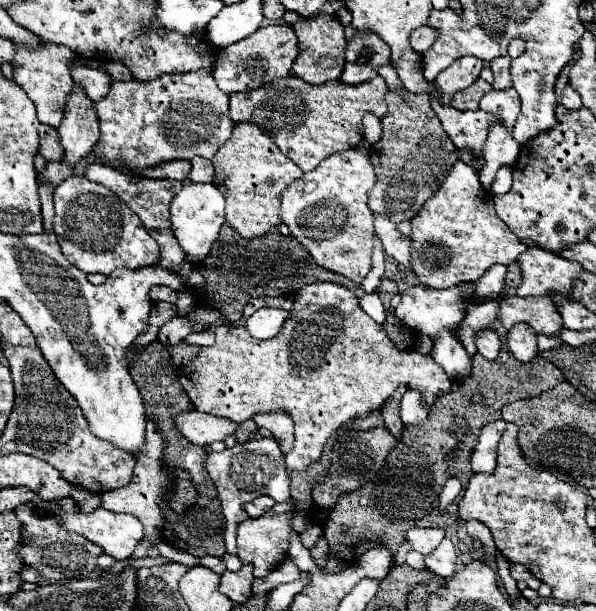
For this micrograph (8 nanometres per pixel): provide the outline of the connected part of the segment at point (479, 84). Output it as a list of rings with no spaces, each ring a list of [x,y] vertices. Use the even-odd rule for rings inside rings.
[[[477,78],[469,88],[453,94],[451,98],[451,108],[457,108],[457,110],[477,110],[479,108],[479,100],[483,94],[487,94],[489,90],[493,90],[491,84],[487,84],[485,80]]]

